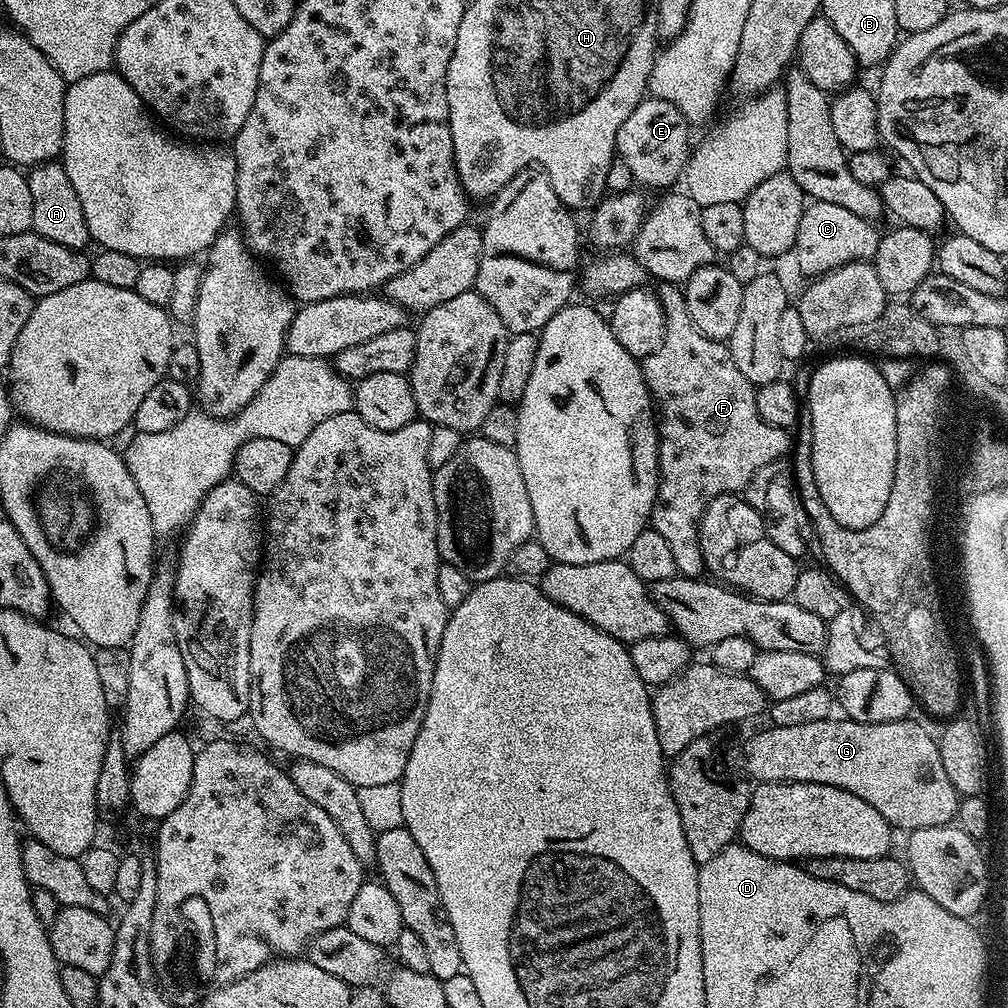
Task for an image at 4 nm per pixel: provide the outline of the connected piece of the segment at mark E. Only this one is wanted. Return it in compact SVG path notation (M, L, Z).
M645 98L632 111L630 118L622 122L622 130L618 130L616 139L616 156L626 166L630 166L630 174L637 185L648 188L664 188L666 190L676 179L685 175L690 161L690 144L688 148L688 129L690 123L682 110L669 100Z

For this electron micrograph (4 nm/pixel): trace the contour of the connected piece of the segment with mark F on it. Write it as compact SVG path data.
M664 284L661 289L658 295L664 302L666 334L662 338L662 346L642 360L644 381L658 409L660 437L660 488L656 492L650 526L666 538L674 554L677 573L696 578L705 571L699 523L706 506L710 506L710 502L719 496L739 493L750 478L766 466L766 462L785 459L794 440L789 429L775 428L762 422L756 405L757 385L751 384L746 374L734 366L727 343L706 338L692 325L683 291L675 284Z

